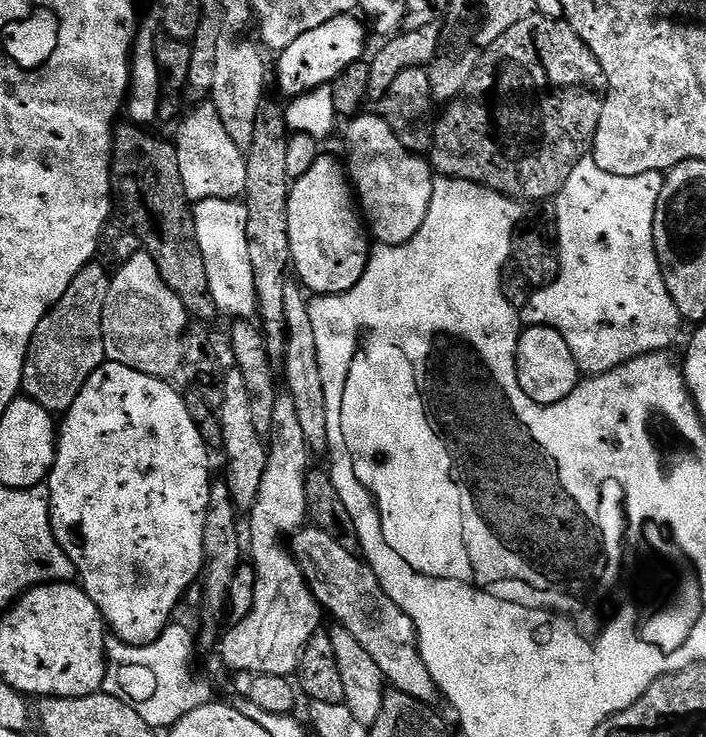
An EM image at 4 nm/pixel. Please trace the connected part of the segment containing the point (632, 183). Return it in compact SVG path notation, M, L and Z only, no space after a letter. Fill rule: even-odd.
M585 158L578 162L578 166L574 166L570 178L566 178L566 186L562 186L562 190L554 198L554 205L556 204L556 228L554 227L554 232L558 237L560 272L556 275L556 281L553 284L547 284L544 288L537 288L531 293L533 296L529 298L524 312L522 308L522 320L528 326L546 326L558 330L558 334L562 334L562 338L566 338L566 346L570 346L570 354L574 354L574 362L580 367L580 371L585 377L601 376L639 356L671 349L671 344L675 342L676 335L680 332L682 317L678 306L674 306L674 298L670 298L670 294L666 290L666 282L662 278L660 260L656 256L656 247L654 246L654 214L658 206L658 198L662 194L663 185L664 176L661 173L651 172L637 176L606 174L606 170L599 168L595 160Z

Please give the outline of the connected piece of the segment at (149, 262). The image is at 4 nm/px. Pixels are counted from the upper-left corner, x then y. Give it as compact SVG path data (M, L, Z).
M142 250L134 254L134 258L119 265L110 279L106 306L102 310L102 342L105 361L109 364L130 366L130 370L138 370L142 374L172 378L176 371L181 371L184 363L188 323L190 323L190 317L182 298L178 298L178 294L174 294L174 290L166 286L162 274L158 274L158 266L154 258Z

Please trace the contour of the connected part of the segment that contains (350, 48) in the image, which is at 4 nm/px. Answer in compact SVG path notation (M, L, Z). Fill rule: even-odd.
M355 15L339 16L330 22L322 22L322 26L317 26L315 30L306 30L306 34L302 34L302 38L298 38L295 42L290 42L290 46L286 46L286 50L279 53L276 64L276 84L280 87L280 92L287 98L295 98L306 94L315 88L322 88L331 85L334 78L338 78L338 74L342 74L342 70L346 70L346 66L361 63L365 59L364 56L364 28L356 21Z

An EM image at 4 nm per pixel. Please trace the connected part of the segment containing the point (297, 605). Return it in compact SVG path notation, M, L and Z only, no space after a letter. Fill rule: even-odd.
M277 395L272 434L266 443L266 474L262 474L262 487L250 509L249 516L252 517L248 520L248 528L246 524L247 539L248 536L252 539L250 563L256 570L254 606L246 618L235 621L231 625L233 628L223 633L218 649L225 666L232 668L233 673L257 672L291 677L299 669L306 642L310 642L312 635L322 628L319 602L308 589L308 582L295 556L285 545L284 548L280 545L284 536L285 540L295 536L308 520L306 478L310 471L310 449L292 396Z

